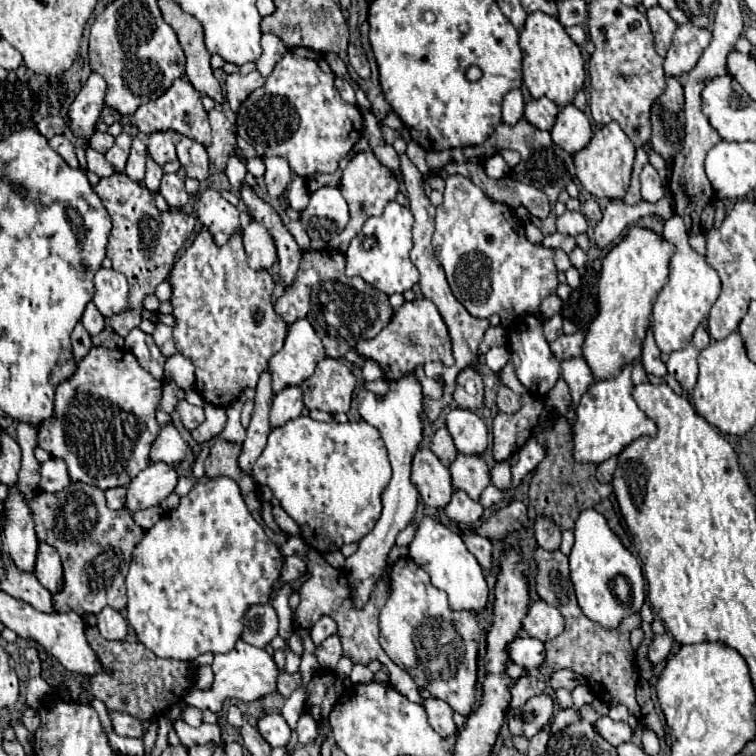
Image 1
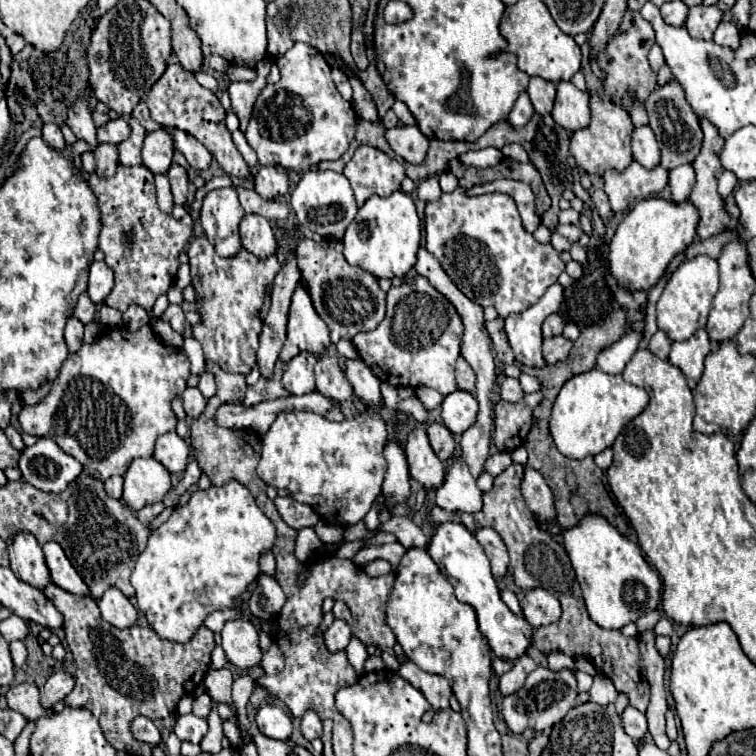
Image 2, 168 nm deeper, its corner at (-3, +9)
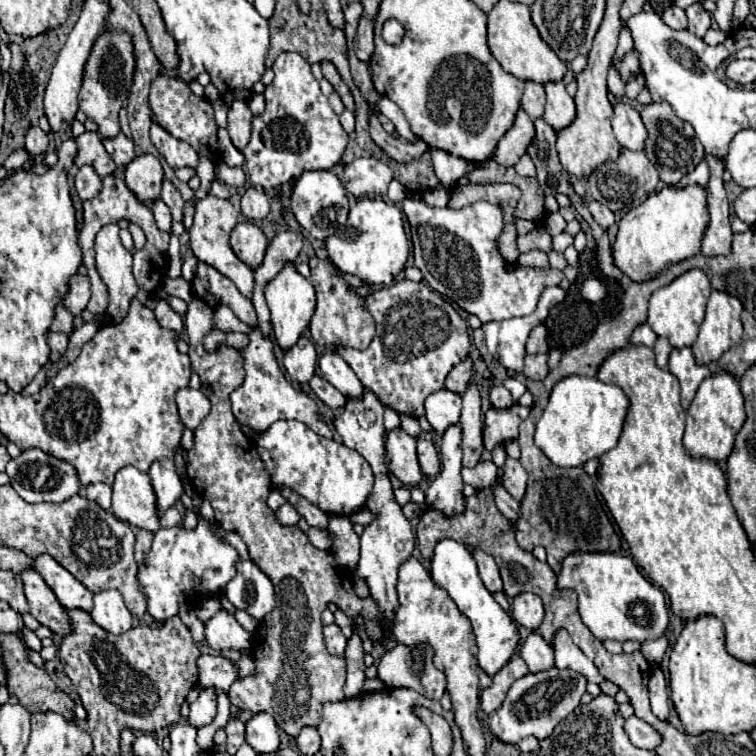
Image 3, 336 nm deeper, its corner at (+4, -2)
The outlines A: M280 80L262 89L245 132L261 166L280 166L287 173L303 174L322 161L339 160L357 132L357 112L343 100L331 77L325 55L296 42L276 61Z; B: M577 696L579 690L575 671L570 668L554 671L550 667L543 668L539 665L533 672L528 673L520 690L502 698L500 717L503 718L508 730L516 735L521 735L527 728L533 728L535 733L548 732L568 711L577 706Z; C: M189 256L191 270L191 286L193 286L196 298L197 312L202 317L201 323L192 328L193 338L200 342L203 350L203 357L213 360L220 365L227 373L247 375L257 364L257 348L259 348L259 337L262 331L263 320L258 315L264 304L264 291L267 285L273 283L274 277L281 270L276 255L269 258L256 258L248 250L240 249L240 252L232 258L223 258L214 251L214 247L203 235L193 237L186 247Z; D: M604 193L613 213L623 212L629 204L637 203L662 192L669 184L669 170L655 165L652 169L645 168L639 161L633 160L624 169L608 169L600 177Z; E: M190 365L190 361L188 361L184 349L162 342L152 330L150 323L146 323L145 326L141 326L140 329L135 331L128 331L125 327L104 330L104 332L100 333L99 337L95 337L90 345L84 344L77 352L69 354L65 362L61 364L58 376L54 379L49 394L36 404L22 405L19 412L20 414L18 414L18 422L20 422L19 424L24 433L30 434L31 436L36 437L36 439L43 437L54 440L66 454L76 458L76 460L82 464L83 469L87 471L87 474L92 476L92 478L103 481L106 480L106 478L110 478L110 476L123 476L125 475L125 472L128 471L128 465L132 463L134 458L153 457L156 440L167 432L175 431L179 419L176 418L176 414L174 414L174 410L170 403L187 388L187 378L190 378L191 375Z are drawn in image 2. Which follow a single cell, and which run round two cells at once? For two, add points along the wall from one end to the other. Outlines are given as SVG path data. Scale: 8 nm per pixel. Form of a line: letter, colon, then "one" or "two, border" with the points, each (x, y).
A: one
B: one
C: one
D: one
E: one

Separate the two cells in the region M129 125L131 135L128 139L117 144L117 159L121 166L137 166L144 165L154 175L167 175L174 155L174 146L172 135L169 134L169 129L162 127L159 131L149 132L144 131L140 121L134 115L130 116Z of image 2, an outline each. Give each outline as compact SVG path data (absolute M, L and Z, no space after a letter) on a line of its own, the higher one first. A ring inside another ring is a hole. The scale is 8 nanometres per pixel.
M134 115L130 116L131 135L117 144L117 159L121 166L142 165L141 151L147 132Z
M162 127L159 131L149 132L143 142L142 165L154 175L167 175L174 155L172 135L169 129Z

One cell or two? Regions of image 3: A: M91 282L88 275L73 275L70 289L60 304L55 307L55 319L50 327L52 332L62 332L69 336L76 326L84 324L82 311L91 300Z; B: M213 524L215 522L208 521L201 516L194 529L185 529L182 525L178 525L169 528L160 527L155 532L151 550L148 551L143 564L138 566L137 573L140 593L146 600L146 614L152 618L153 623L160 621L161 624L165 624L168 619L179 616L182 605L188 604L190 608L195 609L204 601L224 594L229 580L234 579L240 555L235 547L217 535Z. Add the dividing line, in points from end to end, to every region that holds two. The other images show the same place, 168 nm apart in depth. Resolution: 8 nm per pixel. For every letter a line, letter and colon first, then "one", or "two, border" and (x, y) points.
A: two, border (60, 304), (73, 315), (73, 321), (76, 325)
B: one

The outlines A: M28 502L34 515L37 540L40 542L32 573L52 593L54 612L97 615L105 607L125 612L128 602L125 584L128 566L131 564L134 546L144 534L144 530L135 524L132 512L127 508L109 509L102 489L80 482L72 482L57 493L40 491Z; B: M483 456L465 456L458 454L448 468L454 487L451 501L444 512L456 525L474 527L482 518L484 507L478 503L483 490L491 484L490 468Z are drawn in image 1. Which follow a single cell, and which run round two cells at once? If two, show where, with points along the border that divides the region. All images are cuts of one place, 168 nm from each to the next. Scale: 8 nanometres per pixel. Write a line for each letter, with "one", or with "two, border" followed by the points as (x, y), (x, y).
A: two, border (40, 542), (46, 541), (50, 544), (60, 558), (62, 568), (61, 585), (52, 594)
B: two, border (454, 490), (460, 489), (470, 498), (477, 501)

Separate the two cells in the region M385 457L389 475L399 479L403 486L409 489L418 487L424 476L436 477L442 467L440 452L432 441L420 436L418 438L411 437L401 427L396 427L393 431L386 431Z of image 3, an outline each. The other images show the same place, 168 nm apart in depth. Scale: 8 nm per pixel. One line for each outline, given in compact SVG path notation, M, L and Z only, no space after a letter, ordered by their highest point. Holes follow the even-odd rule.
M401 427L386 431L385 457L389 475L399 479L409 489L418 487L424 478L416 448L417 438L408 435Z
M418 436L416 450L422 475L427 477L436 477L440 472L442 463L440 460L440 452L435 448L434 443Z

